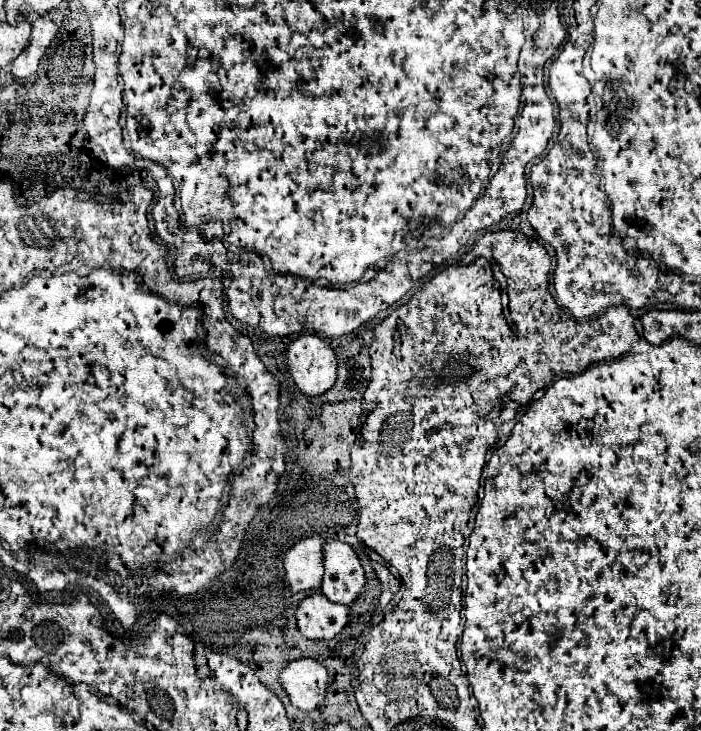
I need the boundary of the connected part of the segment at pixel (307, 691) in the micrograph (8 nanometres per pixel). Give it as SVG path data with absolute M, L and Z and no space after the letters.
M297 658L281 672L281 684L299 710L315 710L327 696L327 668L315 658Z

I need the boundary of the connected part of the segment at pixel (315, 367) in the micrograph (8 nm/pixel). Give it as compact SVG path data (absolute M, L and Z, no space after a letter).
M305 334L291 342L285 362L297 388L307 396L319 396L335 384L337 356L317 334Z

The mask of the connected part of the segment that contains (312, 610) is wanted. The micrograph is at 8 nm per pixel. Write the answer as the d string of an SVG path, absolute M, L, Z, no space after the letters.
M325 594L305 598L297 608L297 626L311 640L331 640L349 624L349 606L331 602Z

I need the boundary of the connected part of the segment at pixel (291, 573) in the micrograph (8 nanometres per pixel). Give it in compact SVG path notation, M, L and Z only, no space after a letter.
M321 536L303 538L285 552L283 566L291 592L315 592L323 580L323 548L327 540Z

